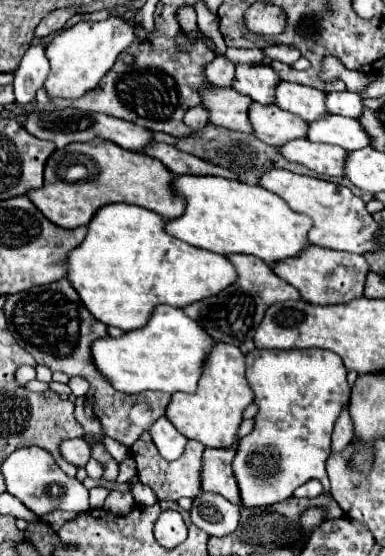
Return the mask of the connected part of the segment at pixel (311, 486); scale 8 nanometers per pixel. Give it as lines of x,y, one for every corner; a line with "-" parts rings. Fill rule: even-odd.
316,479
306,481
304,485
300,485
300,487
294,491
294,495
296,495
296,497
308,497
308,499
318,497
320,493
322,493
322,483
320,483
320,481
316,481

